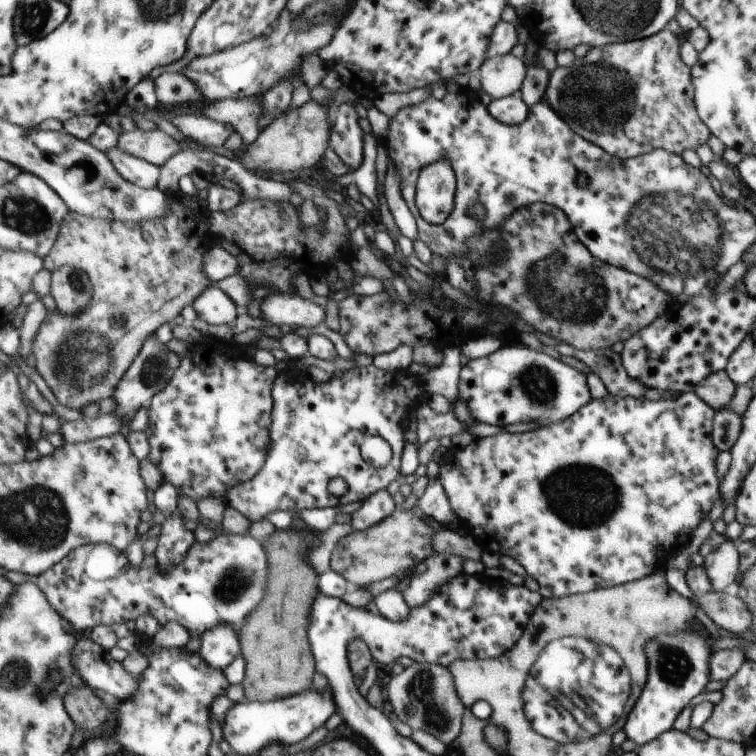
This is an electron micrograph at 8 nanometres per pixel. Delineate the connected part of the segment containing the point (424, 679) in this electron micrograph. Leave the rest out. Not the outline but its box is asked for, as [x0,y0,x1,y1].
[386,662,463,746]

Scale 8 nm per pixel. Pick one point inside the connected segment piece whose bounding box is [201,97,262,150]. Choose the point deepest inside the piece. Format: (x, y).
(243, 114)

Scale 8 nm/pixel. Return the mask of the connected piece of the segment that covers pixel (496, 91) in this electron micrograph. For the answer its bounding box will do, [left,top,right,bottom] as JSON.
[480,53,525,99]

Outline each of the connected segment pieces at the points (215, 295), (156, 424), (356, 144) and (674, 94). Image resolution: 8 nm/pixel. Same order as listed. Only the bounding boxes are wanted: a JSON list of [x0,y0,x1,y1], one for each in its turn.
[[194,284,240,326],[144,346,280,504],[329,102,363,171],[544,29,710,159]]

